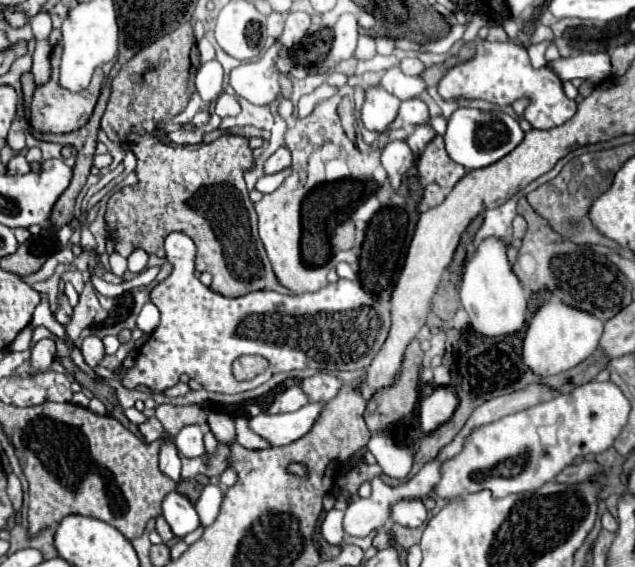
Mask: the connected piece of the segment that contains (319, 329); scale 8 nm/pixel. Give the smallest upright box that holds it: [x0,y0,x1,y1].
[124,232,390,394]

